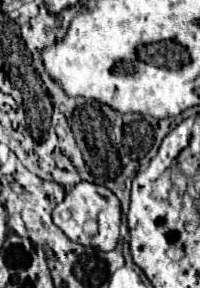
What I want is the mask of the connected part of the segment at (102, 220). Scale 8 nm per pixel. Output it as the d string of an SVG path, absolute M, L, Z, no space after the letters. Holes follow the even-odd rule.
M79 182L75 184L63 198L61 204L53 210L53 222L65 232L65 236L81 246L93 246L103 252L109 252L119 242L119 226L121 226L121 206L119 198L105 186L93 184L93 182ZM93 220L97 224L97 232L89 236L85 232L85 222Z

